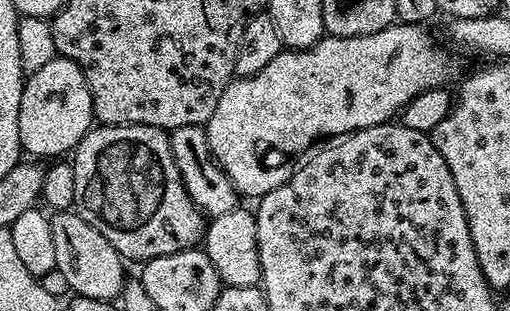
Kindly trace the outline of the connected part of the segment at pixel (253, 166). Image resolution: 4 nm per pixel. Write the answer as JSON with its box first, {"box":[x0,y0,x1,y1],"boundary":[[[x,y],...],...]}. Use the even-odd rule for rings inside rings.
{"box":[205,23,451,197],"boundary":[[[400,23],[361,37],[337,37],[324,34],[312,47],[283,49],[261,73],[232,78],[221,93],[213,117],[205,124],[211,155],[216,164],[227,172],[240,196],[262,197],[274,189],[276,180],[263,164],[263,155],[270,151],[284,151],[291,155],[303,151],[314,139],[322,135],[342,137],[353,131],[369,129],[373,125],[390,123],[402,112],[413,97],[434,87],[442,87],[451,75],[451,59],[435,47],[435,39],[426,26],[417,23]]]}

